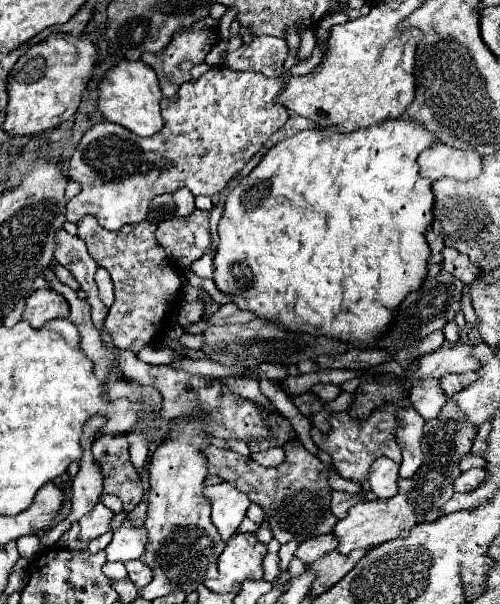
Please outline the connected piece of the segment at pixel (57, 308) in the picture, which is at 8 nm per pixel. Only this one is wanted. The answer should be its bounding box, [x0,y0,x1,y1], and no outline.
[22,289,68,327]

